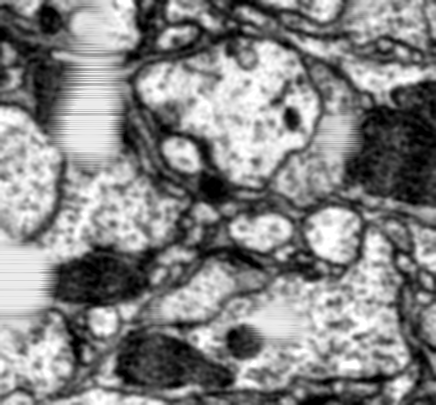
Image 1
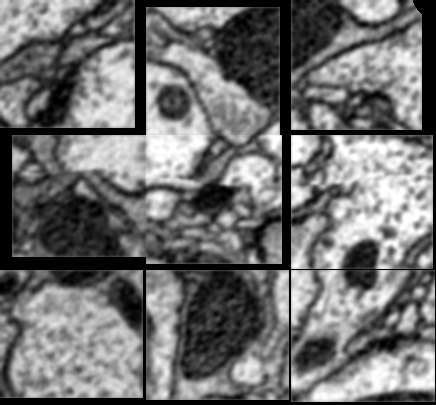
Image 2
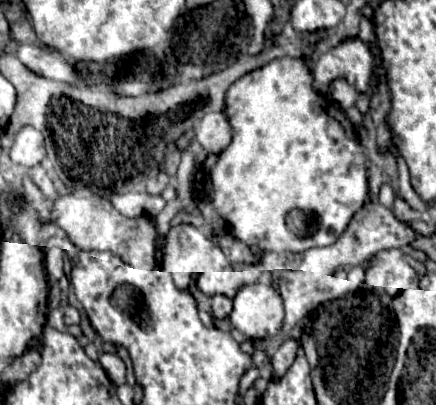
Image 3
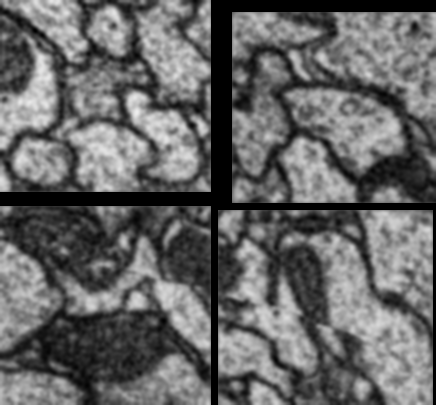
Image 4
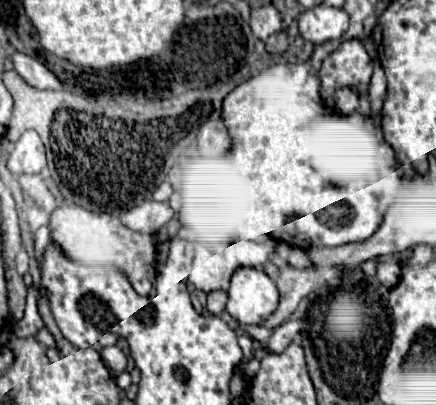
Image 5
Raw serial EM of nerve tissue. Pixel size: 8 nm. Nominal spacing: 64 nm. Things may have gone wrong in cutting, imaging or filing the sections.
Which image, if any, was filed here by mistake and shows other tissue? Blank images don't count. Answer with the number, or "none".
4

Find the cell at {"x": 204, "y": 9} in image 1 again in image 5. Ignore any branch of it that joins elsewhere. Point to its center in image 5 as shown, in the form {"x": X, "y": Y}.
{"x": 349, "y": 67}

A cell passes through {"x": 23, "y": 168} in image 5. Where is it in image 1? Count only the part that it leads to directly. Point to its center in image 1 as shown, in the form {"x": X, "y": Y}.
{"x": 103, "y": 321}

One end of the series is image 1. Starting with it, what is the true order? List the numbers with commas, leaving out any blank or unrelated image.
1, 2, 3, 5

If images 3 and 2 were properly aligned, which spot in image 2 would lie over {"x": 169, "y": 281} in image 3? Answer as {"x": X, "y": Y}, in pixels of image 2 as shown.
{"x": 328, "y": 235}

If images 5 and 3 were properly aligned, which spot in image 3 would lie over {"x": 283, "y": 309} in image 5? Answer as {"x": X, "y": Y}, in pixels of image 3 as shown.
{"x": 286, "y": 320}

